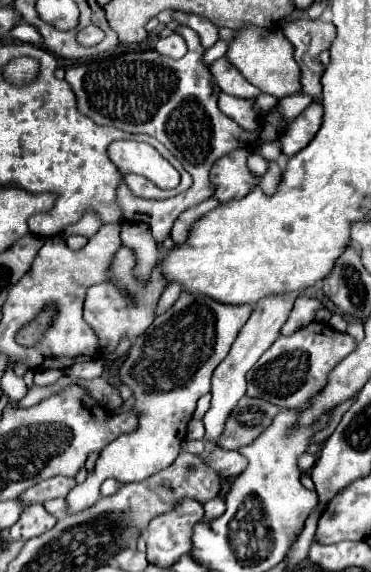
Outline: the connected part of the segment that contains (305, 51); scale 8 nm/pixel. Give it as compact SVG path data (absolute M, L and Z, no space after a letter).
M293 20L283 26L285 38L295 48L295 60L301 66L301 84L303 92L313 96L313 100L321 98L321 76L325 66L319 60L323 50L331 48L333 36L337 30L329 20Z

